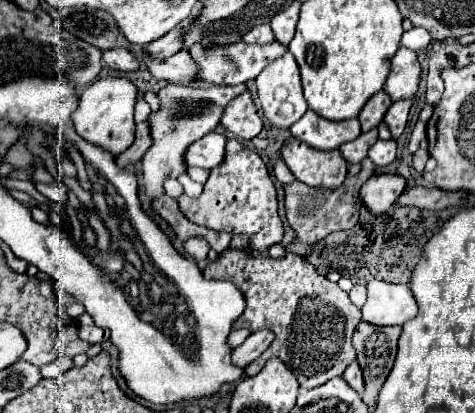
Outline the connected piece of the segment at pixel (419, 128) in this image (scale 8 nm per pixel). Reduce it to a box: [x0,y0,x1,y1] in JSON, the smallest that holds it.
[409,120,427,155]

